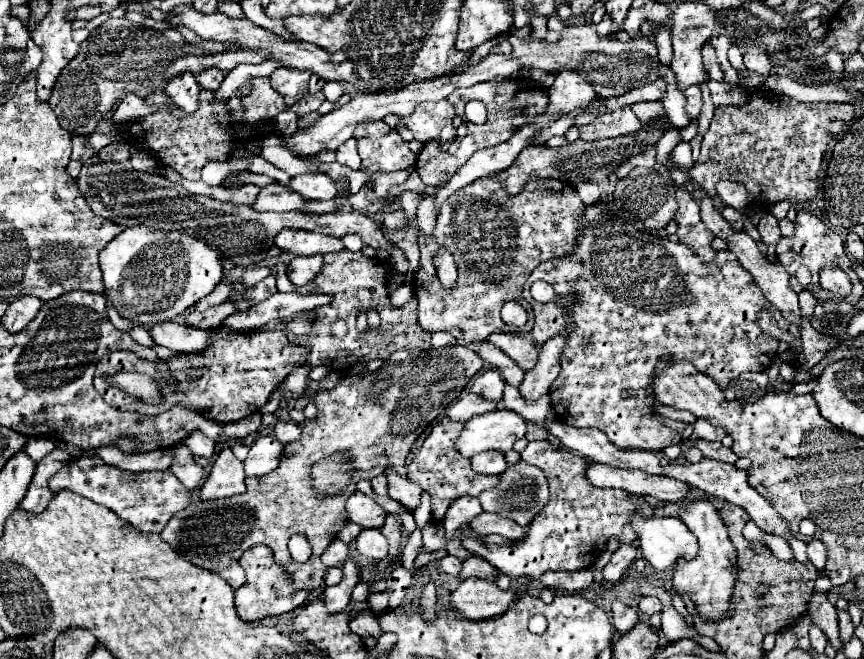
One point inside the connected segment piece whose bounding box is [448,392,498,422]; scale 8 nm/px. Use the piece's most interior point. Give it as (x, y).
(470, 405)

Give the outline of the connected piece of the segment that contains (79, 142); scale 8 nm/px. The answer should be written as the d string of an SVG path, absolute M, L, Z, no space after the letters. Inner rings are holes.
M72 136L72 160L86 162L94 154L96 154L96 150L88 144L86 136Z

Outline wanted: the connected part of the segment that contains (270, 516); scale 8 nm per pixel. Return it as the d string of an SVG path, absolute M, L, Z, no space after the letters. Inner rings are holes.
M466 346L418 348L396 350L384 360L380 370L368 376L356 374L342 378L332 390L320 390L314 396L318 414L312 420L304 420L300 438L286 444L286 454L274 472L248 478L248 490L244 494L212 502L192 502L180 514L172 516L160 534L162 540L184 560L220 574L234 590L244 584L238 558L250 546L266 544L272 548L276 564L290 574L296 590L318 590L328 570L320 556L330 544L330 536L336 536L348 522L344 504L355 492L357 483L384 474L388 466L400 468L400 476L406 478L406 458L418 436L460 396L482 366L482 358ZM338 452L348 454L352 460L350 484L338 494L318 494L310 484L310 468L314 462ZM292 534L304 534L312 546L312 556L304 564L294 562L288 552Z

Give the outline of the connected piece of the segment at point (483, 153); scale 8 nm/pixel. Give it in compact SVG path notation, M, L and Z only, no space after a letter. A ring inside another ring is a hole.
M542 114L536 118L536 122L532 126L524 126L520 128L516 134L512 134L510 140L506 140L504 144L498 144L494 148L486 148L486 150L478 150L450 180L448 184L436 192L436 208L440 208L440 204L454 194L456 190L464 188L466 184L482 178L482 176L490 176L496 172L504 172L506 168L512 166L512 162L516 160L516 156L520 154L520 150L528 144L528 138L534 136L534 132L542 126L548 126L552 120L548 114Z

